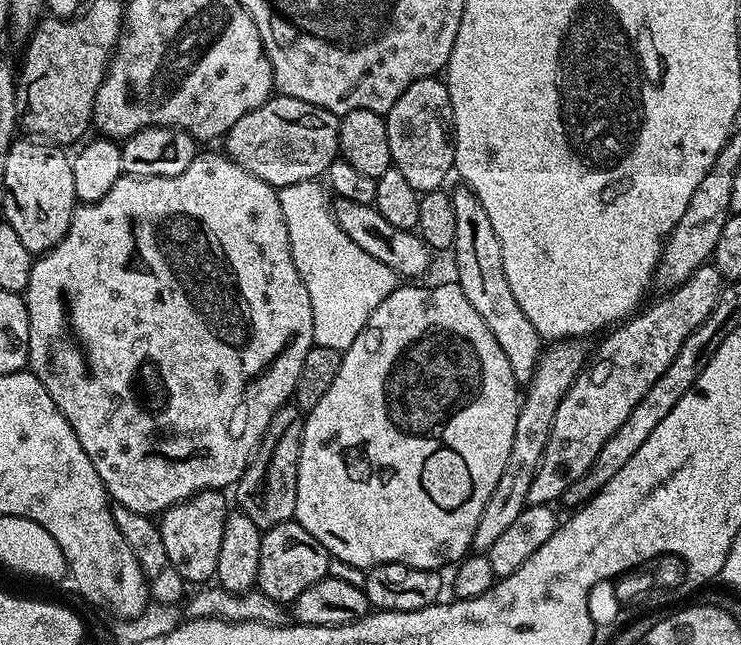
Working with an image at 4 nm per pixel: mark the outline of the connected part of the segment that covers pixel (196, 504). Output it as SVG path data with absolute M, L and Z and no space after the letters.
M220 490L199 492L159 513L158 523L166 554L170 554L174 570L178 570L178 574L182 574L189 585L203 585L216 575L218 549L222 546L222 532L226 530L226 518L230 511L230 505L224 496L227 495Z

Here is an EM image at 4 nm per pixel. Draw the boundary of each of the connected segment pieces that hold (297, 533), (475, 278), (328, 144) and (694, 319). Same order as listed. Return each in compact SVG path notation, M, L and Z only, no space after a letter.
M295 519L282 522L278 526L267 529L262 535L262 554L258 557L258 578L256 579L256 588L266 594L266 598L274 598L282 606L291 605L293 600L302 594L314 582L324 579L329 575L330 557L314 538L301 524L296 523Z
M459 186L451 189L454 202L454 242L451 251L456 252L455 283L460 285L462 294L466 294L466 302L478 310L482 322L490 326L490 334L502 346L502 354L510 361L510 370L514 370L517 385L526 386L532 380L536 363L540 361L542 341L538 330L530 326L526 314L514 299L510 290L510 282L506 282L506 270L502 266L502 246L498 242L498 234L494 234L494 226L490 222L490 214L486 214L482 202L472 193L471 188Z
M273 94L265 104L250 110L250 114L242 114L242 118L234 122L227 136L223 137L223 151L235 164L242 166L242 170L254 174L254 178L262 178L262 182L277 190L298 182L320 180L327 173L330 162L340 156L340 121L341 117L322 106L302 102L302 98Z
M706 263L694 270L686 282L661 295L664 297L657 304L637 311L607 333L604 345L594 352L590 363L578 374L570 390L566 390L566 398L558 402L538 474L534 474L534 483L530 485L529 504L551 505L559 501L564 491L590 470L590 462L598 458L598 450L606 446L606 438L630 418L630 410L642 402L646 390L666 374L666 366L674 362L678 350L682 350L682 342L706 322L725 283L715 263Z

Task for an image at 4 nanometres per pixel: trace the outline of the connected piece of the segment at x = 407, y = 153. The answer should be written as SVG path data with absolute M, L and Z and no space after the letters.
M427 76L421 80L415 80L408 87L406 94L394 102L394 106L384 116L386 126L386 138L390 142L390 154L392 155L392 167L414 186L414 190L421 194L434 192L445 187L444 179L453 175L456 163L456 145L454 143L454 129L452 126L452 103L448 93L448 85L443 79L436 76Z

